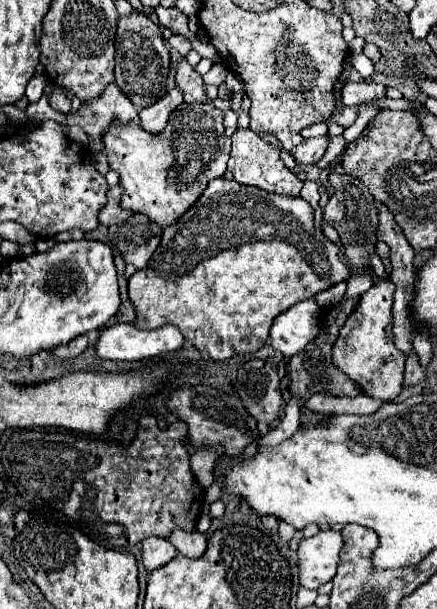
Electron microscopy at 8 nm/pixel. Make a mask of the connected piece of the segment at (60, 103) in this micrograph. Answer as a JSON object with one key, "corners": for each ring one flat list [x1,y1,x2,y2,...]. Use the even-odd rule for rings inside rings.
{"corners":[[56,88,54,94,50,96,50,106,58,112,70,112,70,100,66,98,66,94,62,92,62,88]]}

